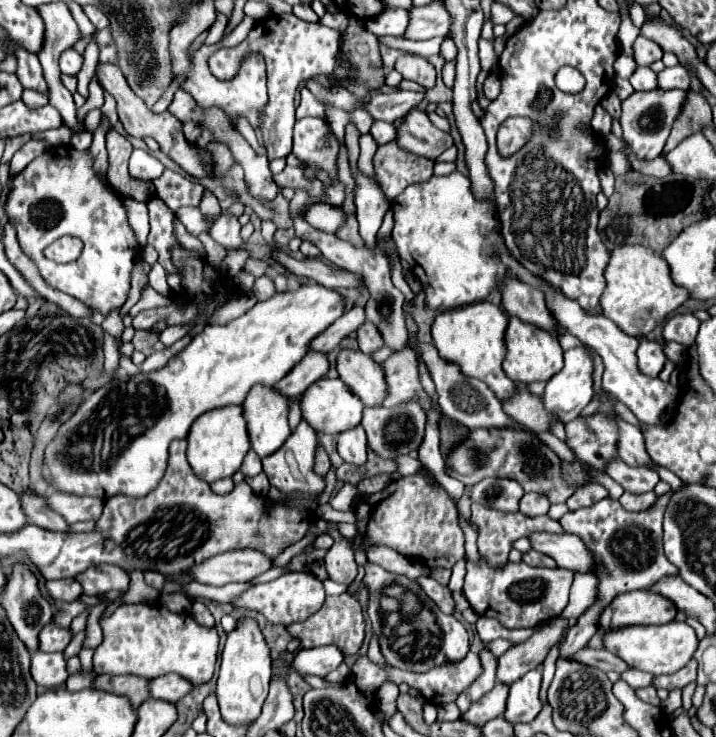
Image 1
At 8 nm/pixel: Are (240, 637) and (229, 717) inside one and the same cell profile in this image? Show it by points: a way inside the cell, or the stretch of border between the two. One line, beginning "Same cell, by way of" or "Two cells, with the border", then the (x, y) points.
Same cell, by way of (247, 654), (238, 714)

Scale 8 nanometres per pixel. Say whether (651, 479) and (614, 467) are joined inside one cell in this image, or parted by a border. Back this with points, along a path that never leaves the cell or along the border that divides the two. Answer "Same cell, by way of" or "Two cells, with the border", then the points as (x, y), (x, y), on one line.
Same cell, by way of (641, 471)

